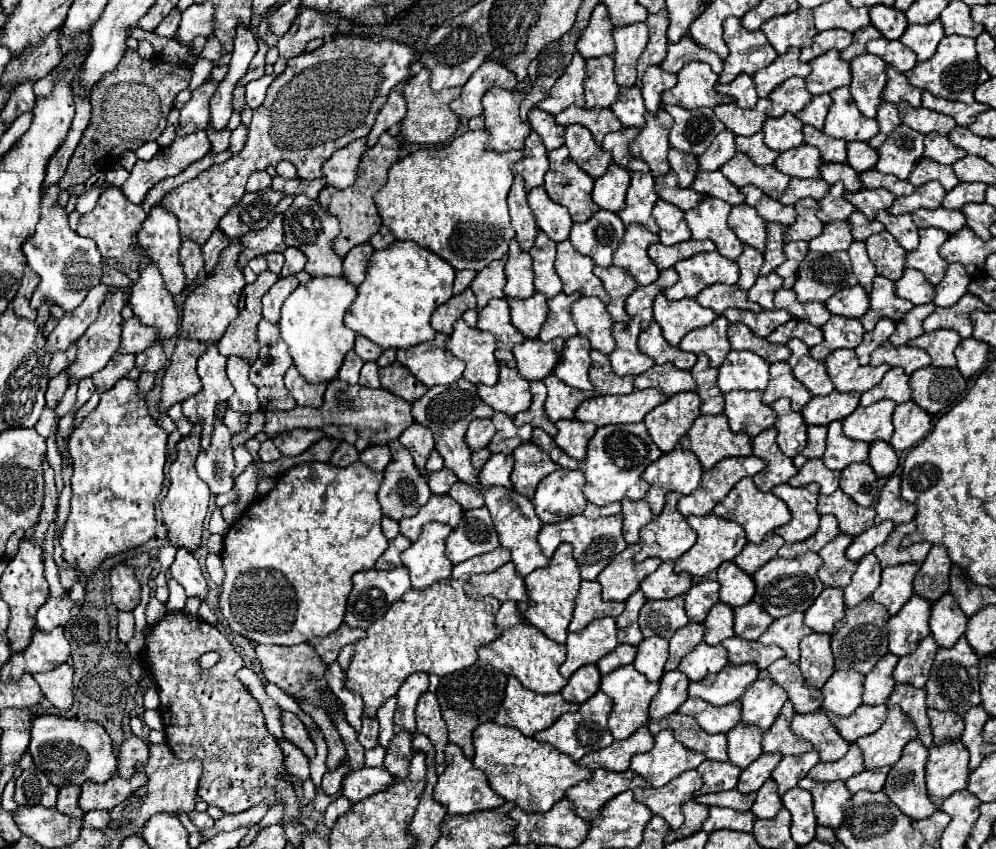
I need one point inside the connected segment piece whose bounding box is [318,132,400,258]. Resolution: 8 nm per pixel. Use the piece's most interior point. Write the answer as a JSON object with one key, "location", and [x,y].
{"location":[354,207]}

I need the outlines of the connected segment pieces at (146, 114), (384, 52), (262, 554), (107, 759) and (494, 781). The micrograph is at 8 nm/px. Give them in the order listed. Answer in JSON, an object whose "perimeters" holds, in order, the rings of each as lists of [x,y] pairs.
{"perimeters":[[[[126,50],[120,64],[112,72],[106,72],[92,88],[90,124],[68,162],[66,174],[58,180],[58,186],[66,190],[70,186],[84,184],[94,172],[114,164],[122,152],[136,150],[144,142],[156,140],[166,128],[166,116],[174,106],[176,94],[188,88],[190,76],[192,72],[188,66],[170,64],[160,56],[144,60],[136,50]]],[[[336,36],[314,52],[304,52],[300,56],[290,58],[286,70],[280,76],[276,76],[276,80],[270,84],[268,96],[262,102],[262,106],[254,110],[252,124],[248,130],[248,142],[244,150],[234,154],[224,164],[210,166],[200,176],[174,188],[162,198],[162,204],[170,208],[180,220],[182,238],[186,240],[190,236],[198,244],[204,244],[206,236],[212,234],[212,230],[218,226],[220,218],[228,212],[228,208],[242,200],[246,180],[254,170],[266,170],[268,166],[276,166],[280,160],[290,160],[296,166],[298,176],[302,180],[314,180],[322,176],[322,164],[336,150],[344,148],[346,144],[358,138],[368,136],[368,130],[372,128],[374,118],[380,112],[382,104],[386,102],[390,90],[410,76],[410,64],[414,60],[416,60],[416,50],[398,40],[372,42],[352,36]]],[[[360,460],[348,468],[322,462],[298,464],[276,480],[274,490],[258,496],[234,520],[220,554],[226,572],[220,612],[234,632],[256,644],[294,646],[314,636],[326,636],[342,624],[346,600],[352,590],[352,574],[374,568],[376,560],[388,548],[388,540],[380,530],[382,510],[376,500],[382,478],[382,472],[368,468]]],[[[42,714],[32,720],[32,738],[28,752],[34,758],[34,766],[42,770],[54,786],[78,784],[86,780],[106,782],[116,772],[116,756],[112,740],[98,722],[82,722],[76,718],[62,718],[54,714]]],[[[484,722],[474,730],[474,768],[482,770],[496,794],[514,802],[524,812],[548,812],[570,786],[580,784],[592,776],[590,770],[580,768],[566,754],[550,744],[536,742],[522,736],[516,728],[500,726],[496,722]]]]}

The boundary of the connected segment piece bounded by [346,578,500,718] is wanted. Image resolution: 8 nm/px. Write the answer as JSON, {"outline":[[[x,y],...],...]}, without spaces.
{"outline":[[[438,580],[426,590],[408,590],[390,610],[376,620],[366,638],[354,642],[354,656],[346,670],[346,688],[364,700],[364,714],[376,716],[380,704],[394,696],[408,674],[422,670],[426,674],[450,674],[472,666],[478,656],[476,648],[498,636],[494,616],[500,602],[492,596],[468,598],[462,580]]]}

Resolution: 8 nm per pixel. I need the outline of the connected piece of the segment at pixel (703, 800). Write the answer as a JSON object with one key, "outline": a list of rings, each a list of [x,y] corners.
{"outline":[[[736,788],[728,792],[716,792],[716,794],[706,794],[698,796],[696,802],[704,806],[722,806],[722,808],[732,808],[736,812],[746,812],[750,810],[756,794],[740,794]]]}

